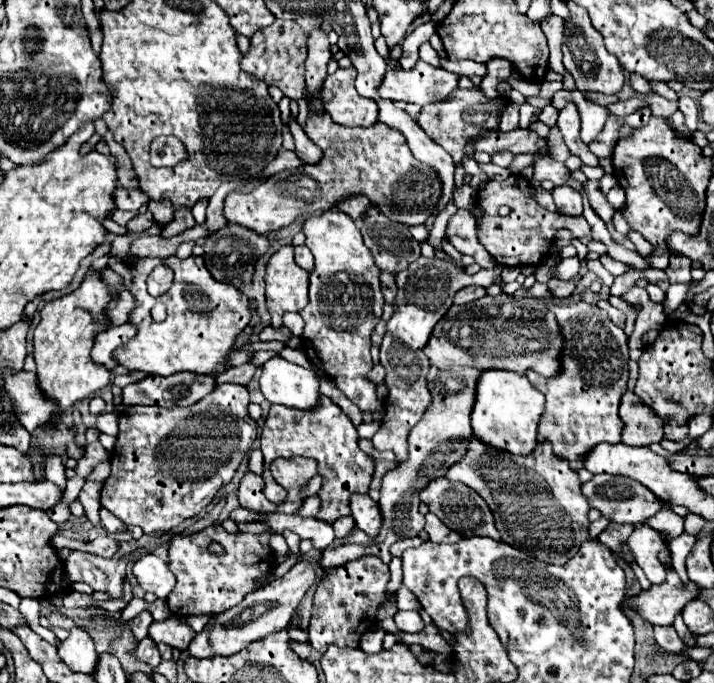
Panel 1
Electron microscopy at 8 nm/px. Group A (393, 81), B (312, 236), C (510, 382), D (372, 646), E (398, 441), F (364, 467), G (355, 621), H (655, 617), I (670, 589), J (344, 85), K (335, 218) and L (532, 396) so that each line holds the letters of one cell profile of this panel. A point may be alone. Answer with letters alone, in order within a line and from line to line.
A
B K
C L
D
E
F
G
H I
J

